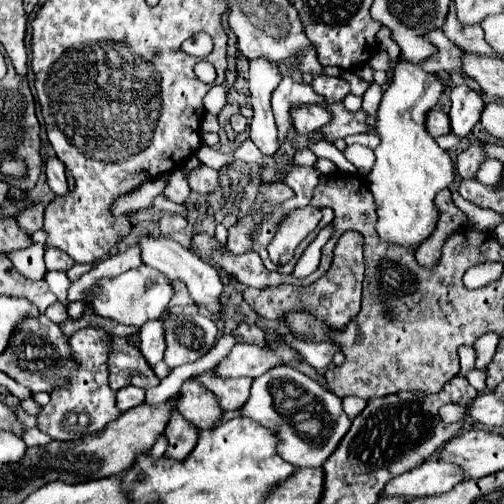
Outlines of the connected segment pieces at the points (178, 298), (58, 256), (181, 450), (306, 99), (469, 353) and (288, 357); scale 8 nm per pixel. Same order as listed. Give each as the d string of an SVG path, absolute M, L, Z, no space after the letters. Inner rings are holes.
M177 280L173 284L173 288L175 288L175 296L173 296L171 304L177 304L177 306L191 306L191 304L195 304L193 298L191 298L191 294L187 292L187 286L181 280Z
M45 246L45 258L47 258L47 262L45 262L47 270L63 270L63 272L67 272L75 264L75 260L69 254L61 252L55 246Z
M173 408L173 412L171 412L165 434L169 438L169 448L167 448L165 456L175 458L175 460L185 460L185 456L195 448L197 436L199 436L197 428L191 422L187 422L179 414L177 408Z
M287 74L281 78L279 86L273 90L273 96L271 96L271 104L273 104L273 112L275 112L275 120L277 120L277 130L279 130L279 148L283 146L283 142L287 140L287 134L293 128L293 120L289 116L291 102L321 104L319 96L309 86L293 82L293 78Z
M461 346L458 349L460 370L458 376L465 376L469 370L475 368L475 348L473 346Z
M283 340L267 344L267 348L257 348L253 344L235 344L233 350L213 368L213 372L221 378L257 378L273 366L295 362L295 358L297 350Z

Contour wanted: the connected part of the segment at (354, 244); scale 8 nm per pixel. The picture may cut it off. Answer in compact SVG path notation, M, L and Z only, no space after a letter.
M349 230L335 244L335 256L333 256L333 264L331 264L329 272L323 278L319 278L313 286L297 288L297 286L281 284L281 286L269 286L269 288L263 288L263 290L255 290L255 288L243 286L235 278L231 278L231 282L233 282L233 286L237 290L243 292L243 298L247 300L247 304L259 316L263 316L267 320L283 320L287 312L293 312L293 310L309 310L309 312L313 312L313 316L325 320L331 328L345 328L347 322L353 320L353 316L357 316L357 312L359 312L363 276L365 276L363 236Z

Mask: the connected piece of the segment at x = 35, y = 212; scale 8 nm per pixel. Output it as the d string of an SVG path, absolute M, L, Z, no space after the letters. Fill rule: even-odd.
M41 204L31 206L23 214L17 216L17 222L21 224L21 228L25 228L25 232L33 234L33 230L43 228L43 212L45 212L45 208Z

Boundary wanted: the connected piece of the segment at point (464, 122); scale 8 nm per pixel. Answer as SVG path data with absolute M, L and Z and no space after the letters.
M453 86L451 88L451 110L449 110L451 134L465 138L481 118L481 104L485 102L477 90L469 86Z

